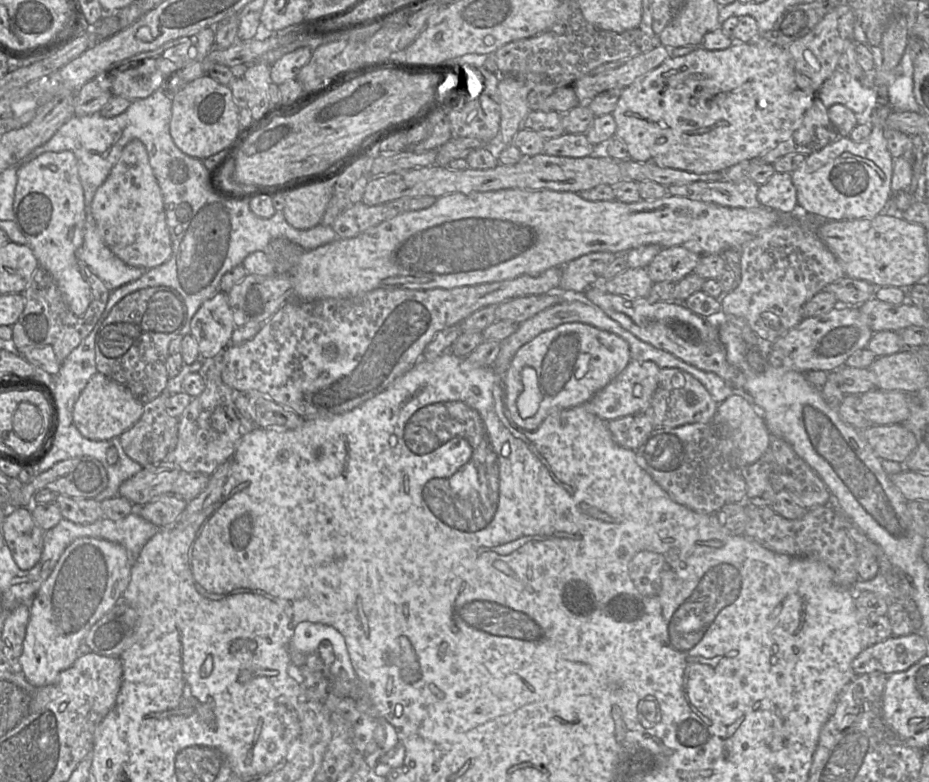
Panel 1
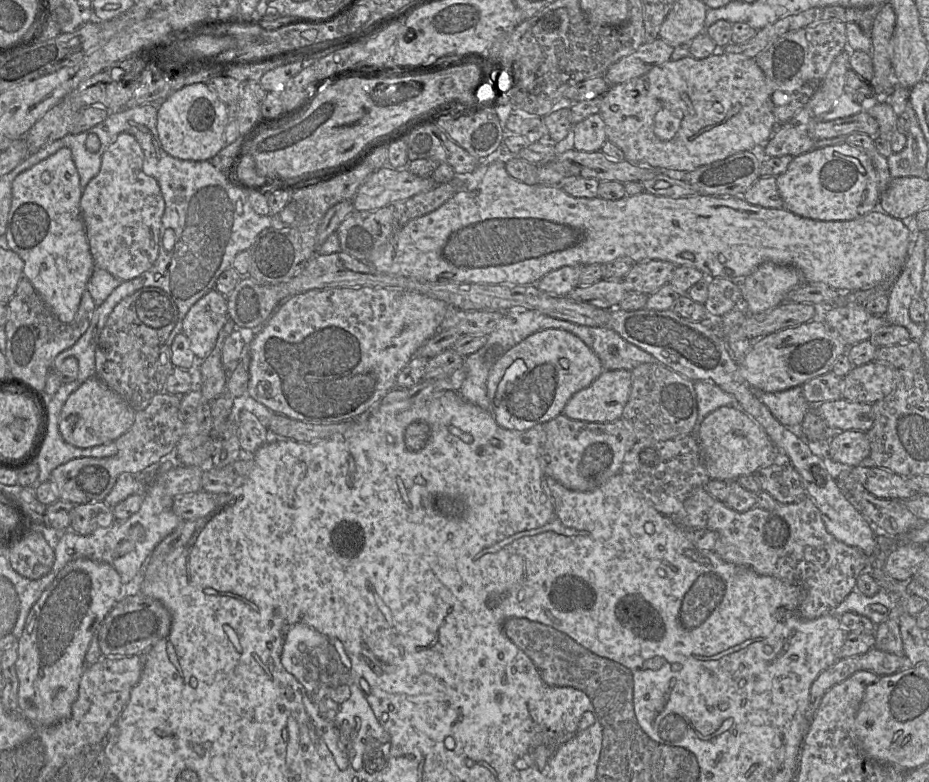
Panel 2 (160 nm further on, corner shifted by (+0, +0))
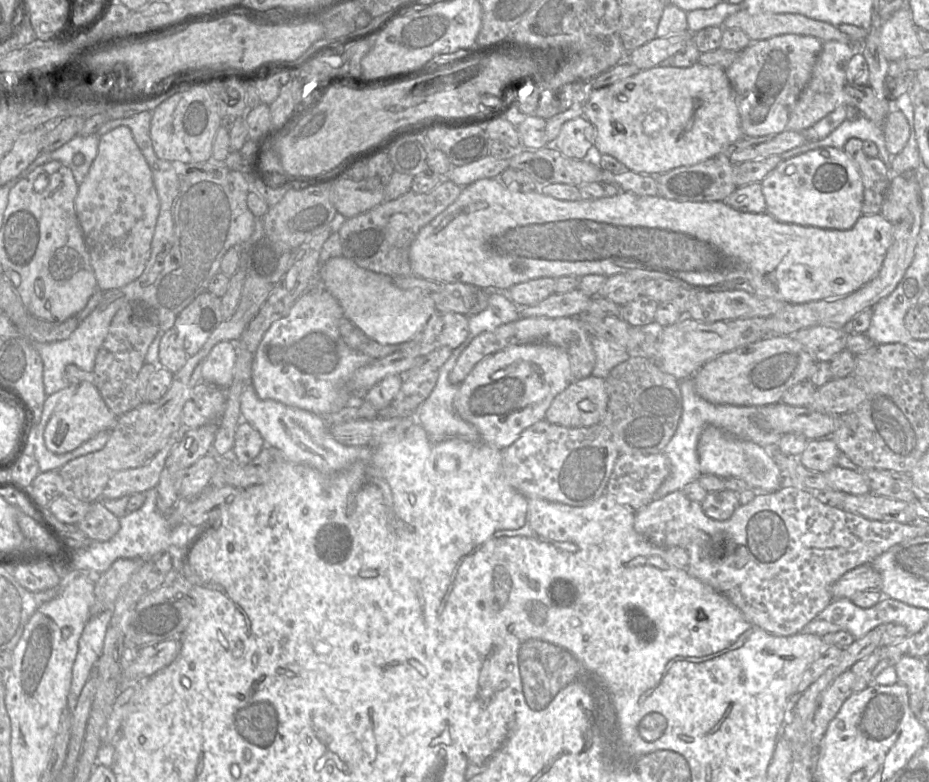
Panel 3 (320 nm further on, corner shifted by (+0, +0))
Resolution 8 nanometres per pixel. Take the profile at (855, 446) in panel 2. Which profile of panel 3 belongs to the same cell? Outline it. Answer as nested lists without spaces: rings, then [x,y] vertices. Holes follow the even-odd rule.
[[[823,438],[810,440],[806,449],[797,458],[805,468],[825,473],[836,466],[840,453],[842,452],[831,438]]]

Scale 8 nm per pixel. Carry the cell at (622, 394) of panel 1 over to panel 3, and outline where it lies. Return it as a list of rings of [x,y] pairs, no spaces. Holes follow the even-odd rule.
[[[589,375],[571,382],[559,393],[551,402],[544,420],[570,428],[590,427],[601,423],[607,403],[605,379]]]

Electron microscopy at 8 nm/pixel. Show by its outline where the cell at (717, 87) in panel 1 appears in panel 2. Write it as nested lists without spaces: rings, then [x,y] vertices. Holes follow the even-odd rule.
[[[719,50],[704,59],[696,59],[691,55],[677,61],[670,59],[669,61],[654,67],[648,73],[640,77],[610,86],[609,90],[602,96],[602,103],[598,114],[605,123],[607,140],[618,146],[624,152],[627,161],[636,164],[639,167],[663,168],[686,173],[692,172],[699,167],[722,161],[737,153],[760,150],[771,138],[777,128],[773,114],[773,103],[770,96],[769,83],[755,58],[749,58],[744,55],[733,53],[723,53]]]

